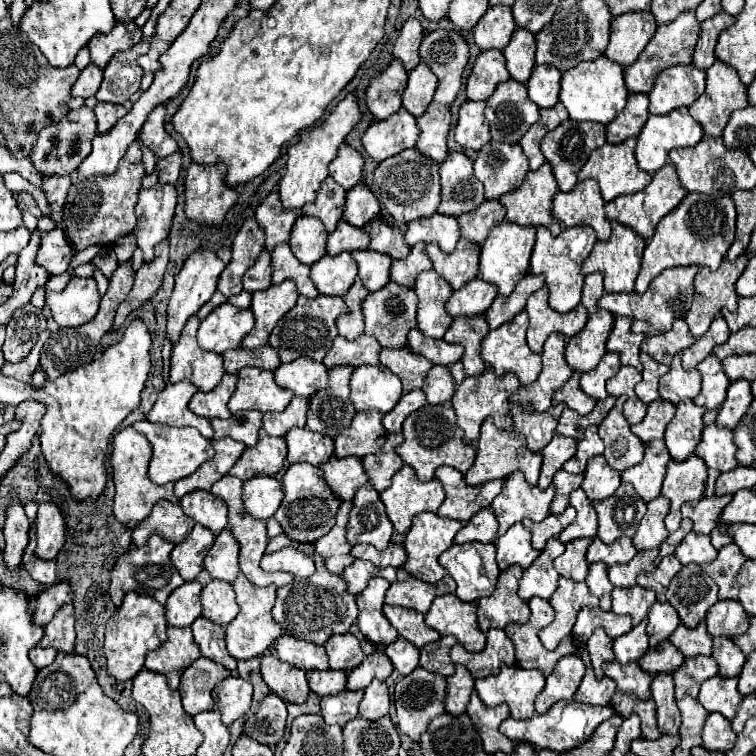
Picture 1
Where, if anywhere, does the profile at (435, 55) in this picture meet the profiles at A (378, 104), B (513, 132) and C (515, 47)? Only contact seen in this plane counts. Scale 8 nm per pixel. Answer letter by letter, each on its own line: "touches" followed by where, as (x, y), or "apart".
A: apart
B: apart
C: apart

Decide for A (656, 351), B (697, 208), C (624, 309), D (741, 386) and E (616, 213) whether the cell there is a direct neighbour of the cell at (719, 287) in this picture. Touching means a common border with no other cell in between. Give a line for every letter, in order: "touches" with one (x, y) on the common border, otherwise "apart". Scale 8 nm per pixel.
A: touches (689, 328)
B: touches (710, 269)
C: touches (692, 293)
D: apart
E: apart

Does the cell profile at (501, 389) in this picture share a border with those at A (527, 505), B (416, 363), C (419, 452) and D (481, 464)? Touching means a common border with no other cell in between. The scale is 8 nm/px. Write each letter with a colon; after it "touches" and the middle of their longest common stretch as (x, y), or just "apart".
A: apart
B: apart
C: touches (459, 426)
D: touches (494, 424)

